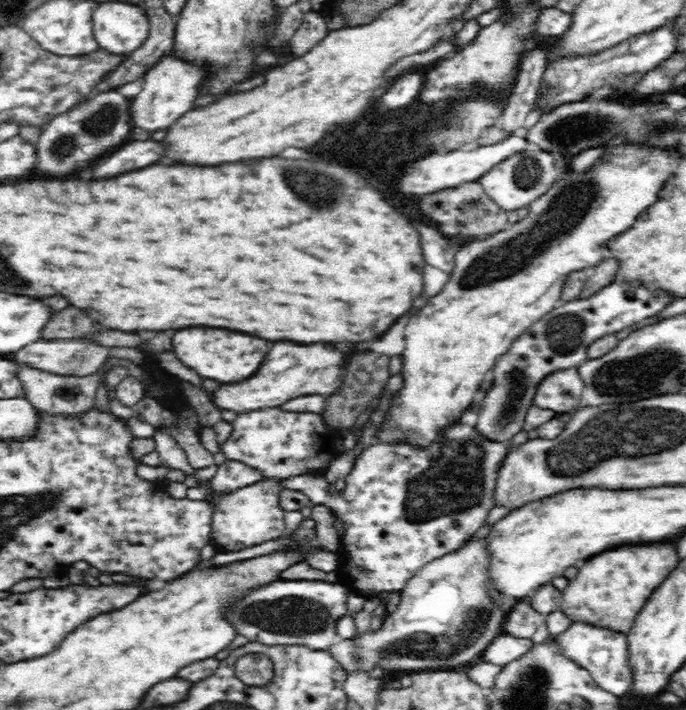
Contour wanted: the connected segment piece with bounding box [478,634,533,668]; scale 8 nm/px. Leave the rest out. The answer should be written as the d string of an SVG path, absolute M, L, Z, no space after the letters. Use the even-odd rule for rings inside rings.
M503 634L486 647L486 650L480 654L478 660L501 668L509 662L520 658L532 646L530 639L514 638L514 636Z

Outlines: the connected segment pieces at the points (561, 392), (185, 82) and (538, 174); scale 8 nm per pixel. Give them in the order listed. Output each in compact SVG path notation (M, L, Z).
M576 367L547 374L535 386L533 405L559 414L571 414L582 406L585 384Z
M170 54L160 58L158 64L148 70L140 92L128 104L130 126L140 132L160 132L174 124L182 114L190 110L194 100L198 98L198 86L201 73L192 65L184 65L176 61Z
M540 150L518 152L515 156L494 166L488 174L480 178L480 183L488 194L502 209L514 210L527 207L530 202L546 194L559 174L554 169L556 155Z

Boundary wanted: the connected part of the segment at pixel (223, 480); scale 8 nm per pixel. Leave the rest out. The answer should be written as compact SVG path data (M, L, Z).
M228 459L218 465L214 477L210 480L209 487L212 490L212 486L214 486L214 490L228 494L235 488L254 484L263 478L265 478L264 471L260 471L258 467L250 466L244 461Z

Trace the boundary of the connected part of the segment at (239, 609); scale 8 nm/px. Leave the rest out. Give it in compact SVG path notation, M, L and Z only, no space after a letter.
M272 580L249 588L222 606L221 616L230 628L248 642L268 646L306 645L312 649L328 649L338 641L335 620L346 616L347 590L340 584L316 580Z

